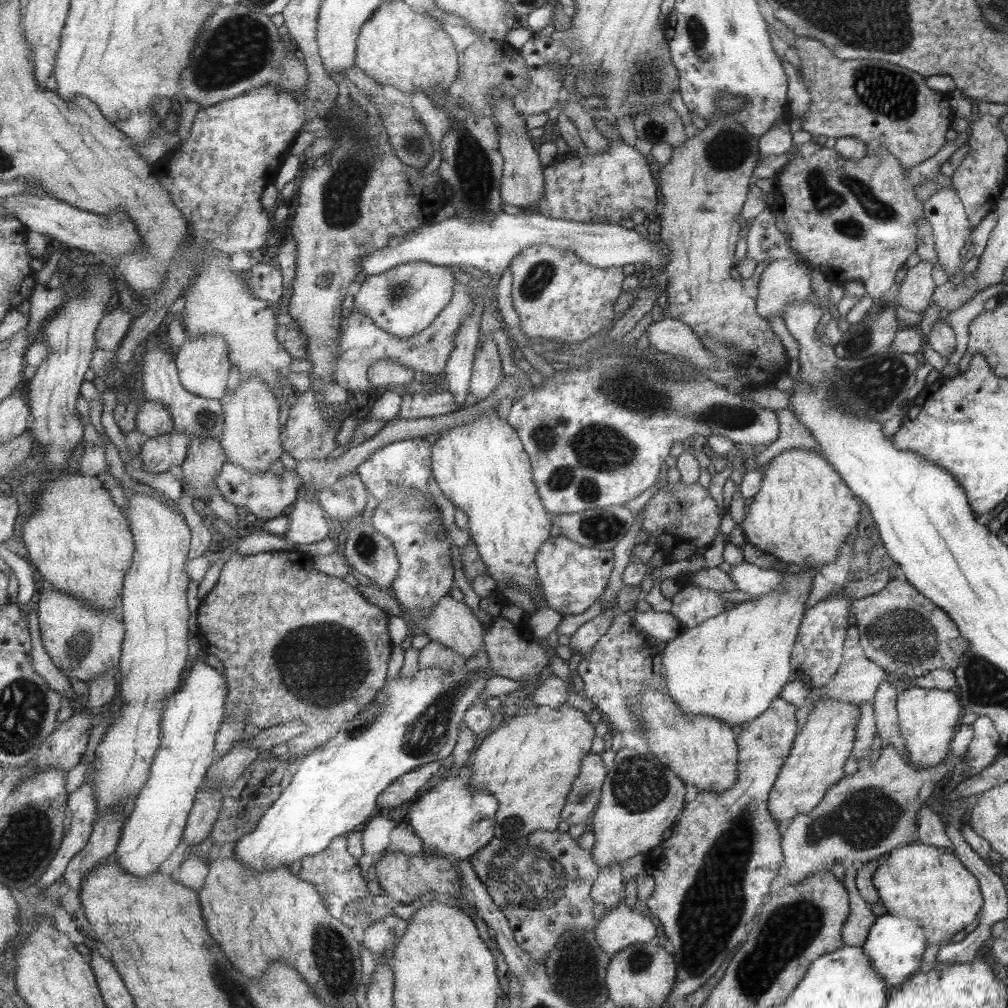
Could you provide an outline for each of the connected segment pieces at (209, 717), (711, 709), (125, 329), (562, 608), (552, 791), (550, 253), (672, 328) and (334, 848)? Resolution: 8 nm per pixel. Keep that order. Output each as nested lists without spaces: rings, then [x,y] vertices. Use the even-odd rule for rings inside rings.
[[[199,647],[195,663],[177,693],[168,697],[160,713],[161,740],[155,752],[148,780],[136,797],[128,821],[124,826],[116,856],[121,867],[139,877],[147,877],[173,852],[184,836],[183,826],[188,820],[187,810],[192,808],[196,792],[204,782],[211,764],[213,738],[220,730],[224,717],[227,681],[221,673],[206,664]]]
[[[805,565],[798,575],[785,572],[781,575],[785,580],[784,591],[777,589],[773,593],[757,595],[739,604],[729,605],[721,614],[699,623],[695,628],[682,629],[665,643],[661,666],[665,668],[666,693],[685,716],[711,716],[737,730],[768,711],[772,701],[780,696],[784,685],[792,679],[792,648],[795,646],[801,619],[804,618],[805,600],[811,590],[811,576],[819,569],[817,565]]]
[[[119,307],[112,309],[104,316],[97,329],[97,348],[117,352],[125,337],[129,334],[131,314]]]
[[[559,534],[548,536],[539,546],[535,552],[534,564],[543,590],[543,599],[548,607],[560,615],[581,614],[599,598],[607,586],[607,578],[615,566],[615,557],[611,550],[581,546]]]
[[[565,703],[557,708],[525,707],[494,732],[489,733],[474,753],[473,765],[468,769],[469,788],[489,791],[499,805],[495,814],[495,837],[515,840],[516,837],[532,835],[533,832],[554,832],[561,819],[569,788],[579,774],[581,762],[589,753],[593,740],[593,726],[587,722],[586,714]]]
[[[545,244],[525,248],[512,259],[508,268],[512,275],[509,296],[514,311],[519,316],[519,330],[527,339],[541,336],[547,339],[547,345],[556,340],[565,344],[581,343],[617,318],[613,313],[613,303],[621,294],[621,285],[626,278],[623,272],[615,272],[617,268],[594,268],[581,261],[571,250],[552,248]]]
[[[665,317],[662,320],[651,322],[643,331],[648,344],[657,353],[667,353],[677,358],[683,358],[691,364],[697,364],[700,368],[715,370],[713,354],[702,345],[697,335],[683,322]]]
[[[346,835],[338,836],[321,851],[319,855],[311,855],[300,860],[297,879],[307,881],[313,885],[328,911],[341,920],[345,906],[359,897],[367,896],[367,884],[364,879],[358,859],[349,855],[346,850]]]

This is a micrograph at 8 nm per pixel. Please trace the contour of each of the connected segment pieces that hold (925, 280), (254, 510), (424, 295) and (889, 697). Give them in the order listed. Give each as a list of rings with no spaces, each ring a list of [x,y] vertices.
[[[919,261],[906,270],[905,279],[898,289],[899,304],[909,312],[922,312],[929,304],[935,288],[931,279],[932,264]]]
[[[225,461],[215,475],[215,485],[220,496],[236,507],[243,507],[247,512],[251,512],[257,519],[263,520],[281,516],[283,510],[292,504],[302,487],[303,481],[295,471],[287,471],[280,461],[269,467],[269,470],[259,473],[245,471],[240,465],[234,465]]]
[[[425,261],[398,264],[379,275],[369,276],[353,296],[354,310],[364,313],[385,332],[405,340],[423,331],[440,314],[454,294],[455,278],[446,266]]]
[[[884,679],[877,686],[876,694],[872,701],[876,732],[882,742],[881,748],[885,748],[886,744],[888,744],[891,749],[896,749],[896,752],[903,757],[909,768],[920,770],[920,766],[916,766],[908,760],[903,739],[899,735],[900,731],[895,708],[896,694],[897,690],[889,685],[889,681],[887,682]]]

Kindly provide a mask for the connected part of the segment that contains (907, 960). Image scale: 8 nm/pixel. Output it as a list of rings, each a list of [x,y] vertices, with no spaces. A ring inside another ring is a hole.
[[[886,914],[875,918],[860,947],[871,961],[874,972],[885,980],[885,986],[889,990],[892,990],[891,987],[897,988],[919,966],[921,954],[925,950],[923,931],[909,917]]]

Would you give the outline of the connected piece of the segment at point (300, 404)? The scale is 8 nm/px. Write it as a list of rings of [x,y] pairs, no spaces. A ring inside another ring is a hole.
[[[310,390],[301,393],[301,398],[291,405],[288,410],[285,424],[281,425],[281,440],[284,451],[295,460],[303,459],[325,459],[336,446],[335,435],[338,428],[328,428],[325,425],[324,416],[321,416],[315,403],[312,403],[312,393]]]

